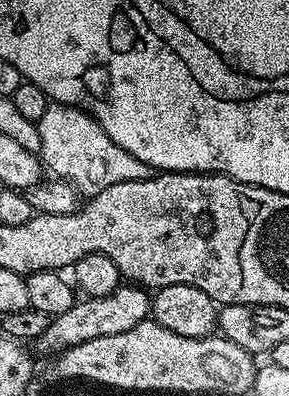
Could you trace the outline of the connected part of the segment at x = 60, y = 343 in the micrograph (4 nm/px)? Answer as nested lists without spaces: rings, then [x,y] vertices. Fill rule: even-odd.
[[[123,283],[116,291],[106,297],[86,297],[75,300],[64,315],[53,318],[36,342],[36,348],[42,353],[57,354],[63,349],[70,349],[80,343],[88,343],[88,339],[104,339],[104,335],[120,335],[120,331],[132,331],[136,323],[147,320],[152,313],[152,297],[145,288],[133,283]]]

